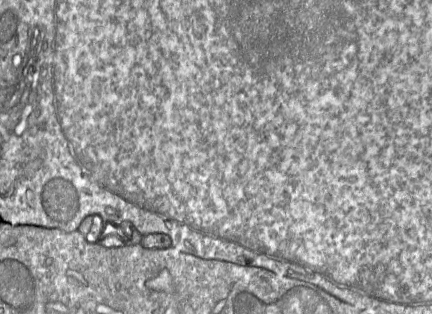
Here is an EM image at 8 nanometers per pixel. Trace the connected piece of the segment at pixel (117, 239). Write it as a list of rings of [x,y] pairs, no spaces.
[[[97,214],[84,218],[78,231],[89,243],[109,248],[135,246],[140,244],[143,237],[133,226],[105,222]]]

